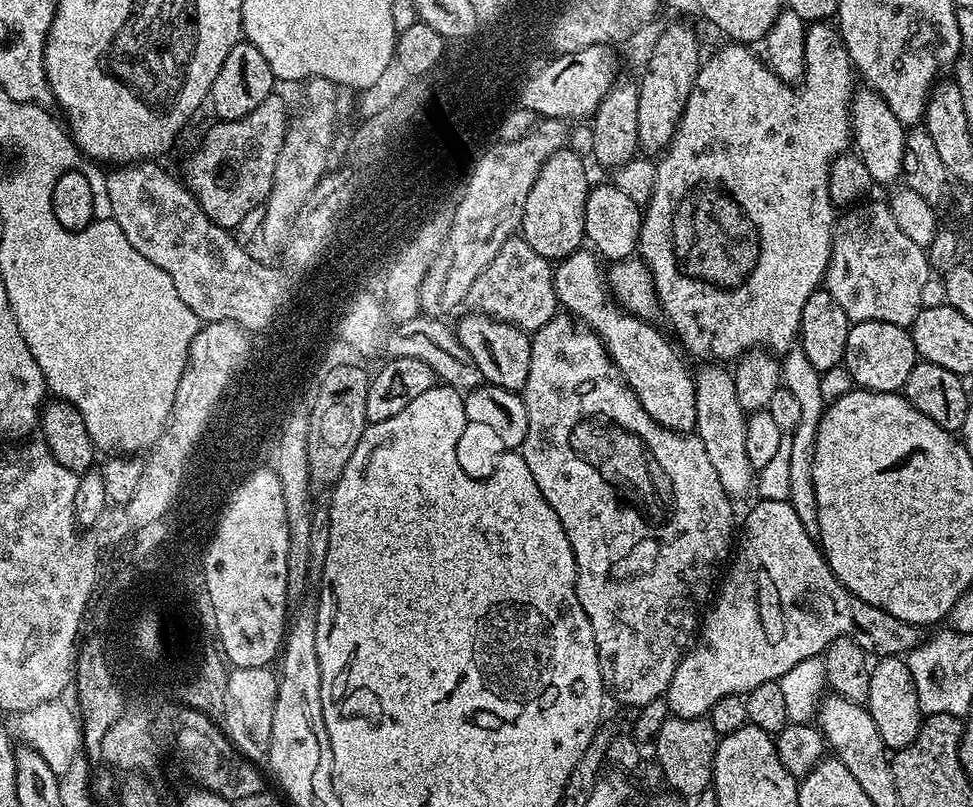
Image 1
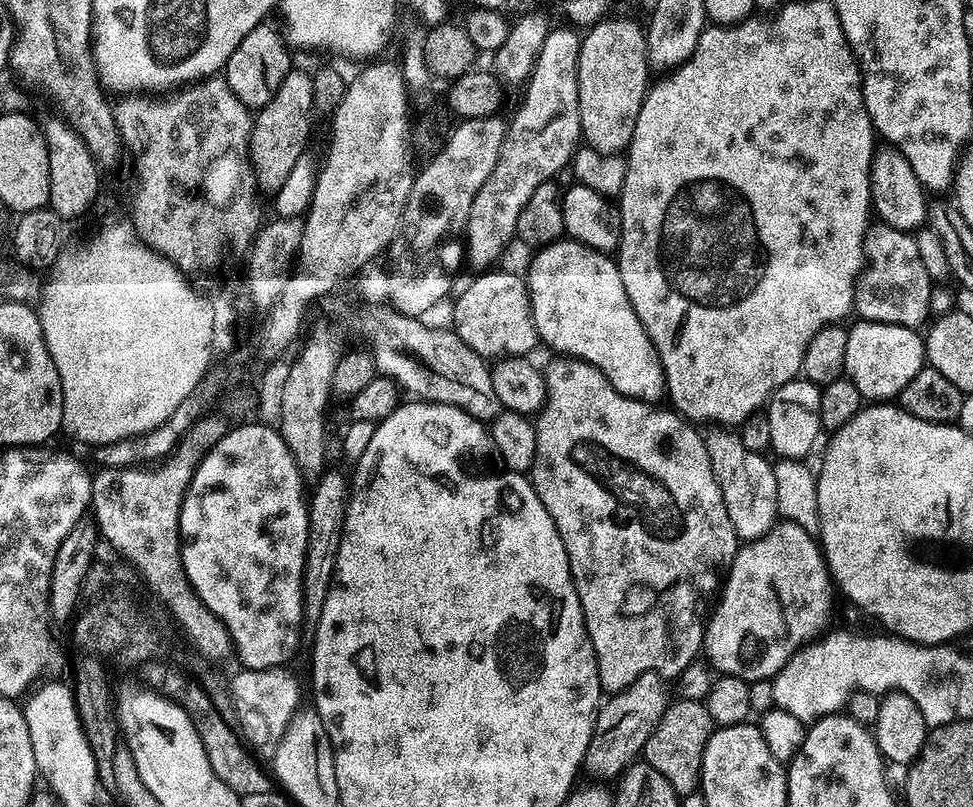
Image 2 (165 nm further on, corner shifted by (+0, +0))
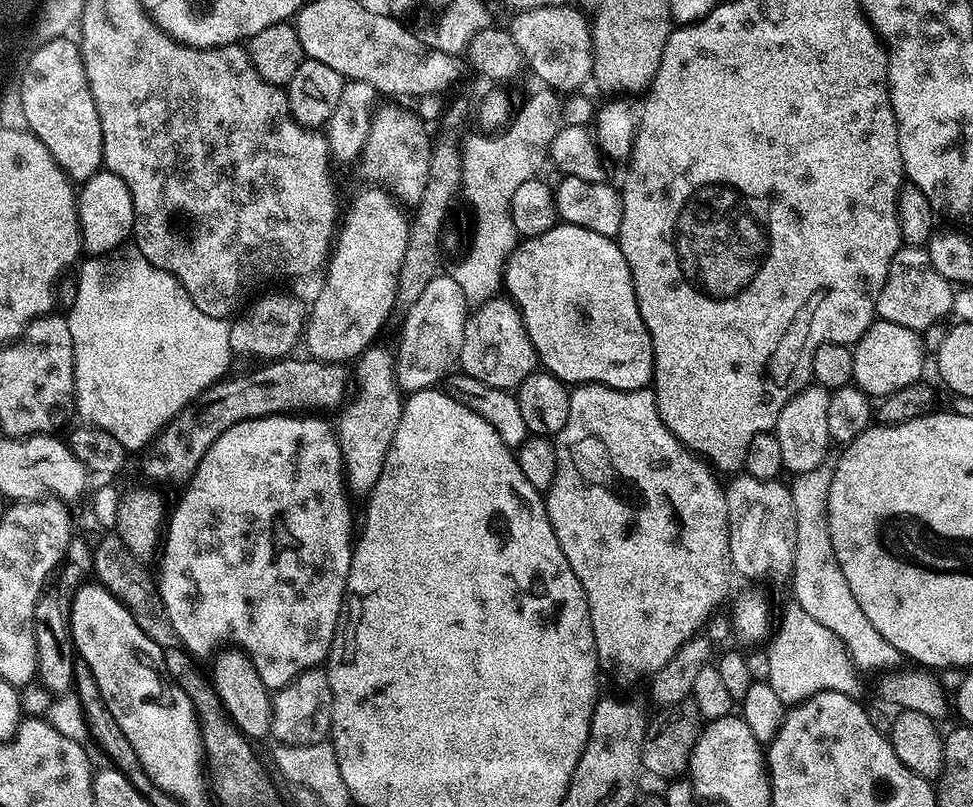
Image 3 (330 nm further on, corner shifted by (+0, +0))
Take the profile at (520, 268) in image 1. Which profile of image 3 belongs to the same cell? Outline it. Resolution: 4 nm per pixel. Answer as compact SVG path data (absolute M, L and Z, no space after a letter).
M511 299L488 300L469 315L465 322L459 367L464 367L464 376L477 380L491 388L515 390L531 372L537 371L536 351L530 342L520 309Z

